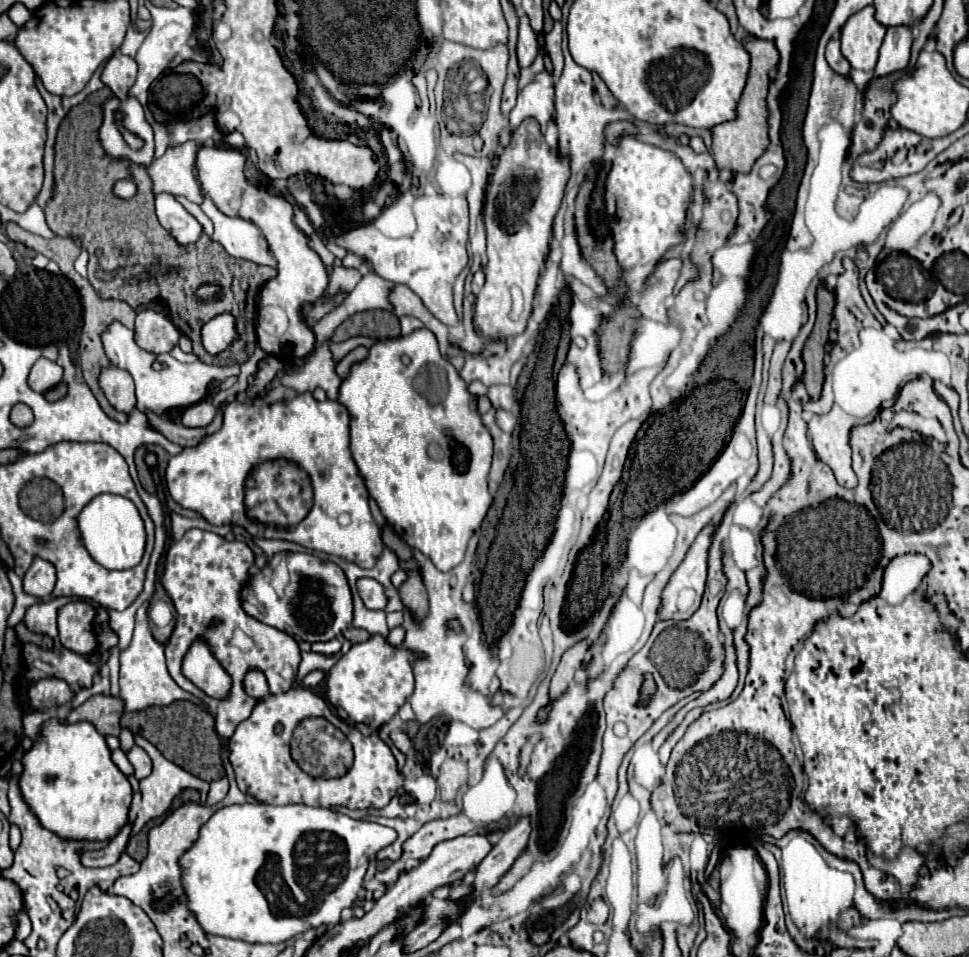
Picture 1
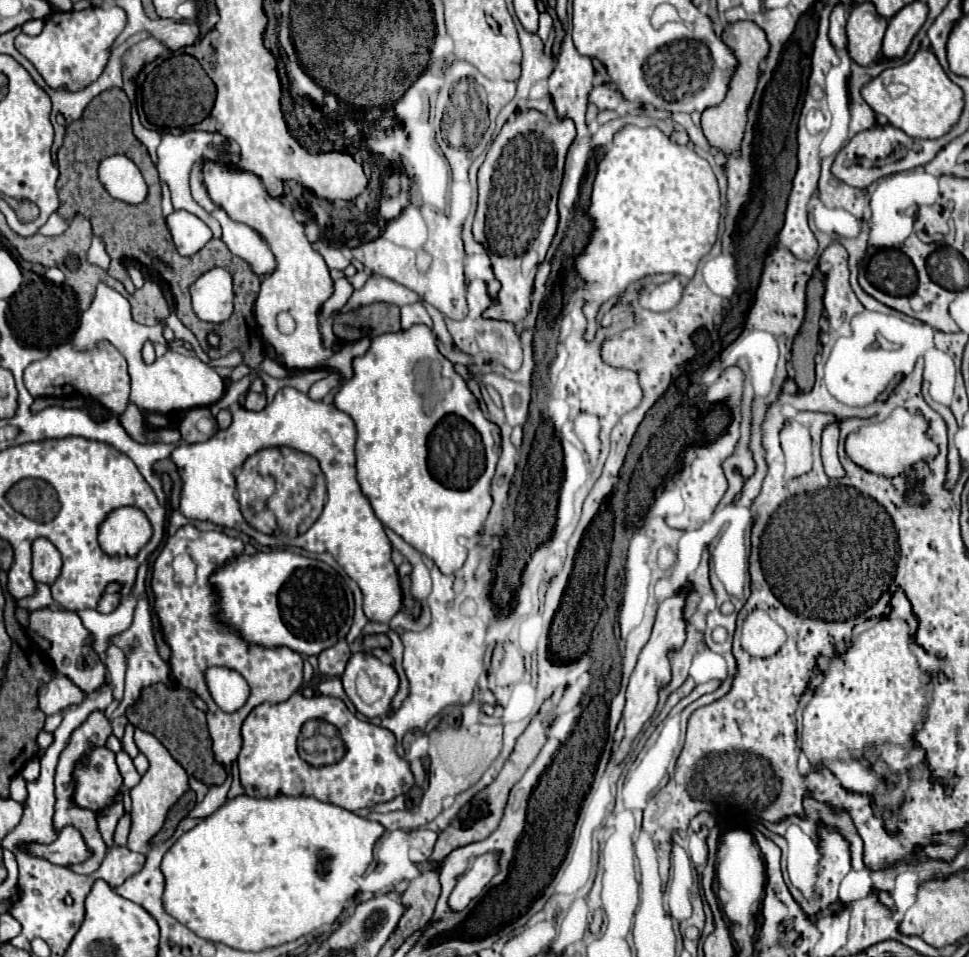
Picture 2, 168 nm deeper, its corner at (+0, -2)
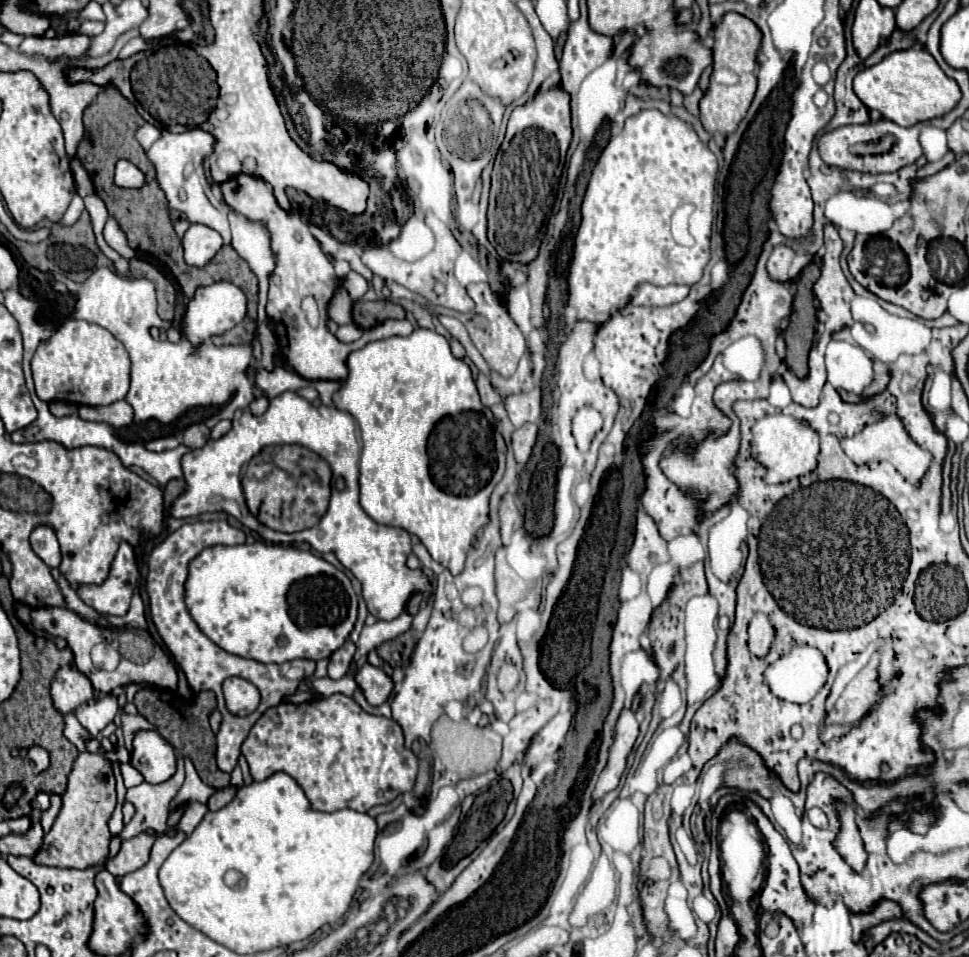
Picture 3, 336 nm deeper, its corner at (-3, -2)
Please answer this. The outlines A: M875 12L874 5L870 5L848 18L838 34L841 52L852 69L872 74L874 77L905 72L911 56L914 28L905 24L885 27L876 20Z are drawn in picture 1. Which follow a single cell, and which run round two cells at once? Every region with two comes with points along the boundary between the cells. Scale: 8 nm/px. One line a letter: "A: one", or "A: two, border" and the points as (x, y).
A: two, border (886, 27), (878, 51), (872, 74)

